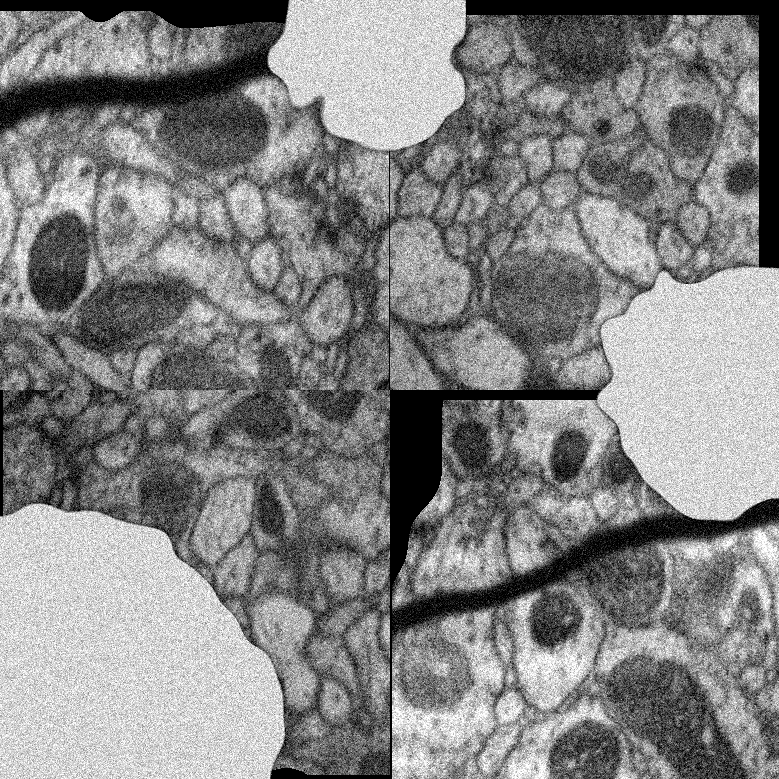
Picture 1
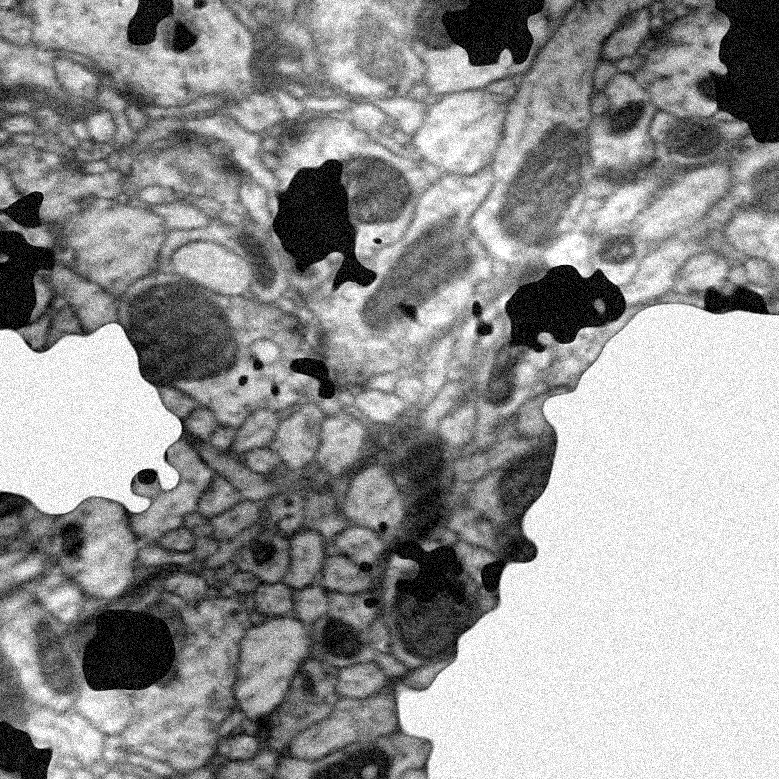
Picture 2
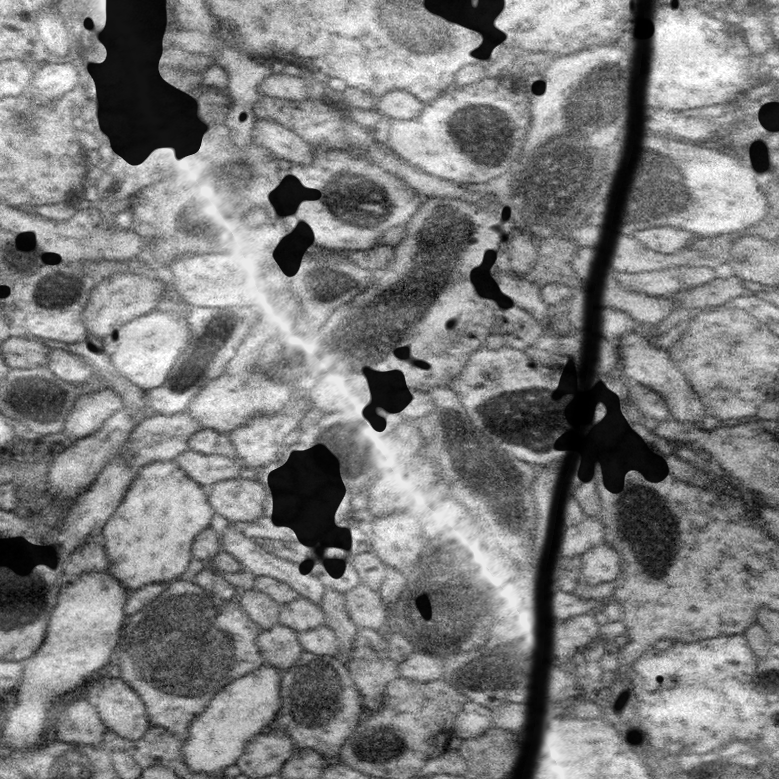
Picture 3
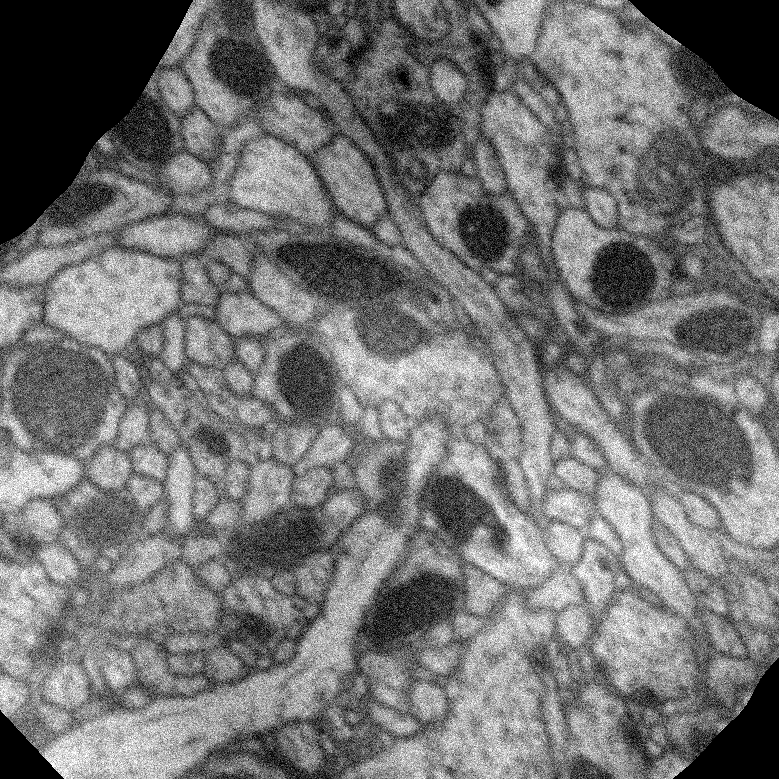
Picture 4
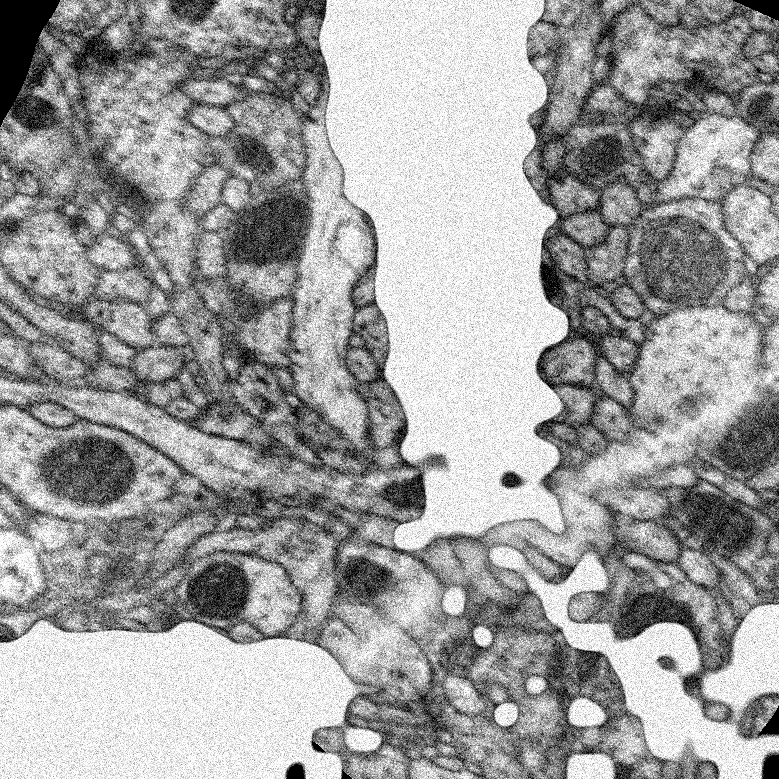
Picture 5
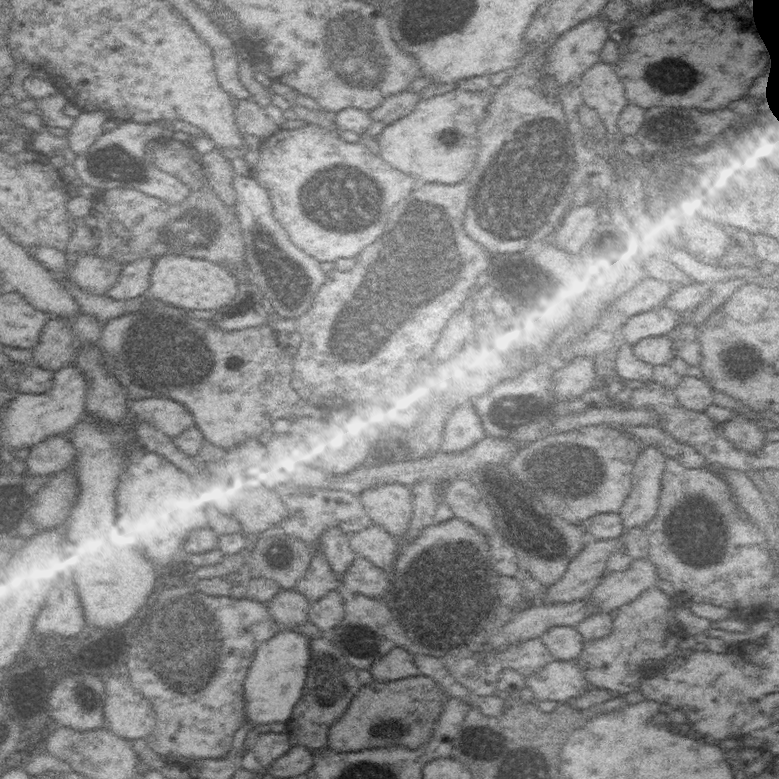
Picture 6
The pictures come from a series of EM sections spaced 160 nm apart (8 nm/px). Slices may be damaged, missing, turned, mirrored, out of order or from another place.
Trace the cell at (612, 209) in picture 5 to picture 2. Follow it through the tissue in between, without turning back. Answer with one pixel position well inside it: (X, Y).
(271, 600)

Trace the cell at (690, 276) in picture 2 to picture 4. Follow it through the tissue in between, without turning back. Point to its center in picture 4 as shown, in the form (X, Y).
(700, 512)

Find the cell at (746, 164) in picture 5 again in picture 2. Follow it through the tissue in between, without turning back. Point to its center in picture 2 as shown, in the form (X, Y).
(270, 655)

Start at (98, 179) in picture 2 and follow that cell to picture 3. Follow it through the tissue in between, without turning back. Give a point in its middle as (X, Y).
(28, 155)

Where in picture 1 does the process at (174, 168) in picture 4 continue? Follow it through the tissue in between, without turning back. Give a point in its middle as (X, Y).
(335, 703)

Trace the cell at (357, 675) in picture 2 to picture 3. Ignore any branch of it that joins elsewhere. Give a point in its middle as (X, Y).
(422, 667)

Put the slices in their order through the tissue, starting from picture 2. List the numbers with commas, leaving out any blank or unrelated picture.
2, 6, 1, 3, 4, 5

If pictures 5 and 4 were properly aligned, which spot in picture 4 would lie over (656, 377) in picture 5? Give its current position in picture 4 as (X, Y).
(130, 299)

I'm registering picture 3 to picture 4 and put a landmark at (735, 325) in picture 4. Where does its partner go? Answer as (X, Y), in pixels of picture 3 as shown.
(597, 87)

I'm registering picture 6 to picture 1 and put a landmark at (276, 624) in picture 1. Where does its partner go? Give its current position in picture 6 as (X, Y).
(109, 364)

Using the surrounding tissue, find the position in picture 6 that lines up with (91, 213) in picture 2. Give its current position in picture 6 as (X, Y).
(73, 233)

